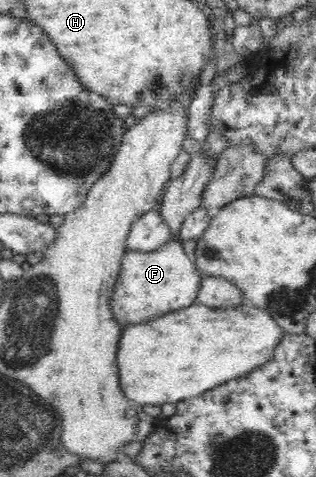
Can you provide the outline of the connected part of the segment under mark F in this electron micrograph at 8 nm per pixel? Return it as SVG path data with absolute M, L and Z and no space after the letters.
M173 239L156 252L128 250L121 261L121 270L110 303L111 313L121 331L128 325L141 325L162 318L195 304L201 281L200 271L184 252L178 239Z

